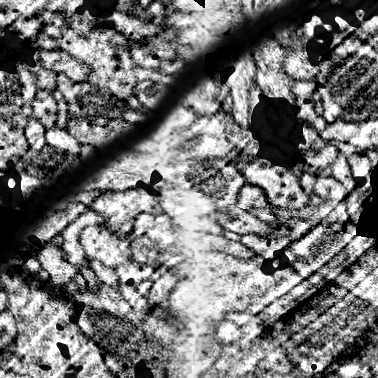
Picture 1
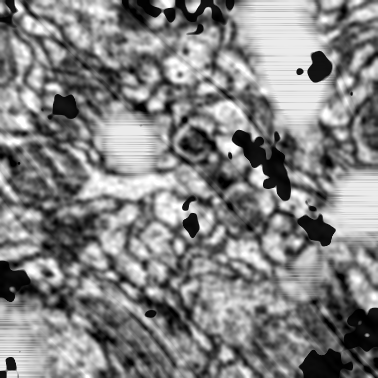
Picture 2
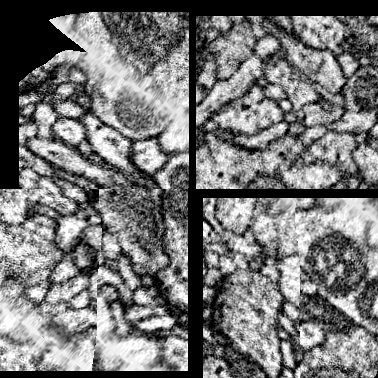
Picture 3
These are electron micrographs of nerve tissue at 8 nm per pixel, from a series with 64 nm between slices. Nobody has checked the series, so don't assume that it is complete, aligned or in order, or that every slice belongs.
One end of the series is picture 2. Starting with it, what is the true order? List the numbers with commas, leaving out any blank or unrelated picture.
2, 1, 3

